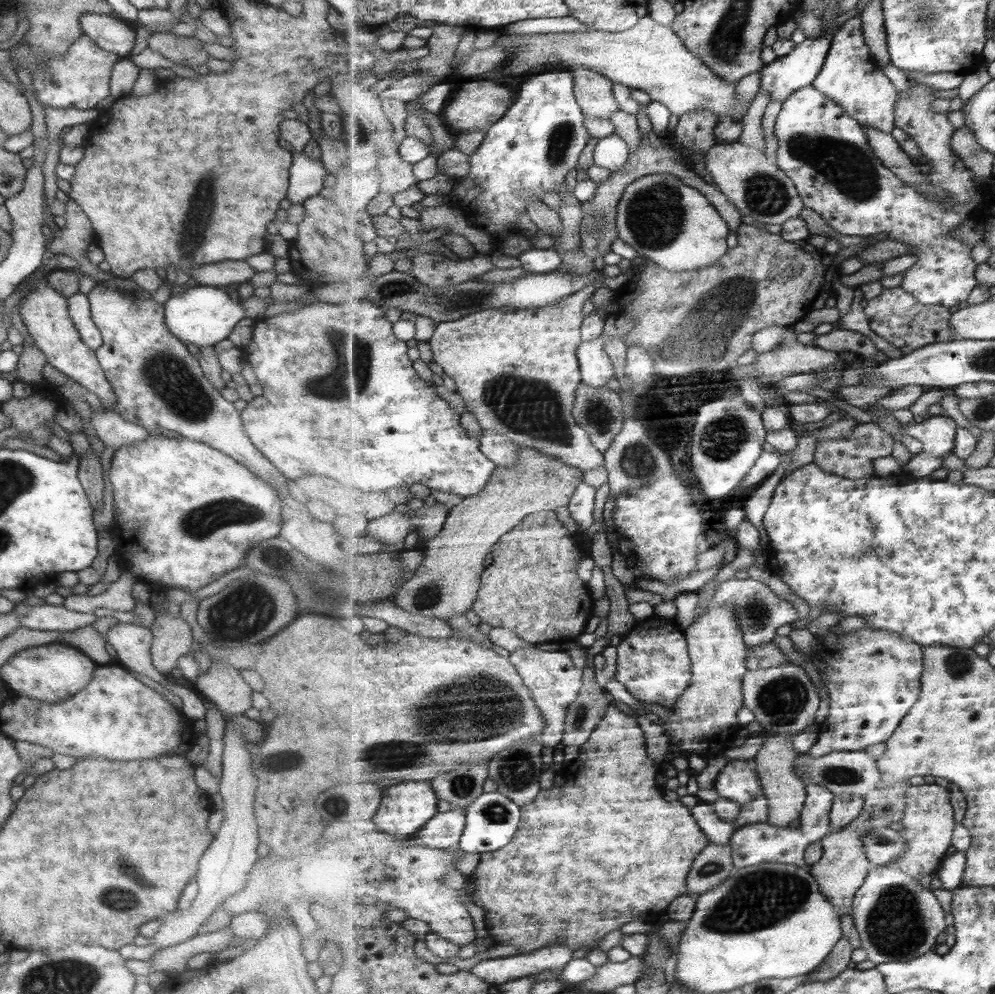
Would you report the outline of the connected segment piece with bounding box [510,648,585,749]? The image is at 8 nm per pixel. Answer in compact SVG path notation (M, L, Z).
M540 648L518 650L518 652L511 654L510 661L518 667L520 675L532 690L538 706L549 720L548 728L546 728L541 738L542 744L546 748L556 749L556 746L562 747L566 732L566 719L571 704L578 700L585 686L585 670L576 666L574 658L569 654L568 650L562 649L549 652L542 651Z

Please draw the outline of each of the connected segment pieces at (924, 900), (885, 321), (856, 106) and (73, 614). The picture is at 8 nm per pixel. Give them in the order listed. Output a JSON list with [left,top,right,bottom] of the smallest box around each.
[[852,864,948,965],[865,286,960,354],[813,15,899,134],[16,602,98,633]]

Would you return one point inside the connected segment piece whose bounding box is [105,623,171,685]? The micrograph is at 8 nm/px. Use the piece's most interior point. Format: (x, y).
(132, 643)

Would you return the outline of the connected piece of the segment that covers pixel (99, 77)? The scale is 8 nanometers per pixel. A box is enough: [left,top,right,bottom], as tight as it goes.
[32,33,119,110]

